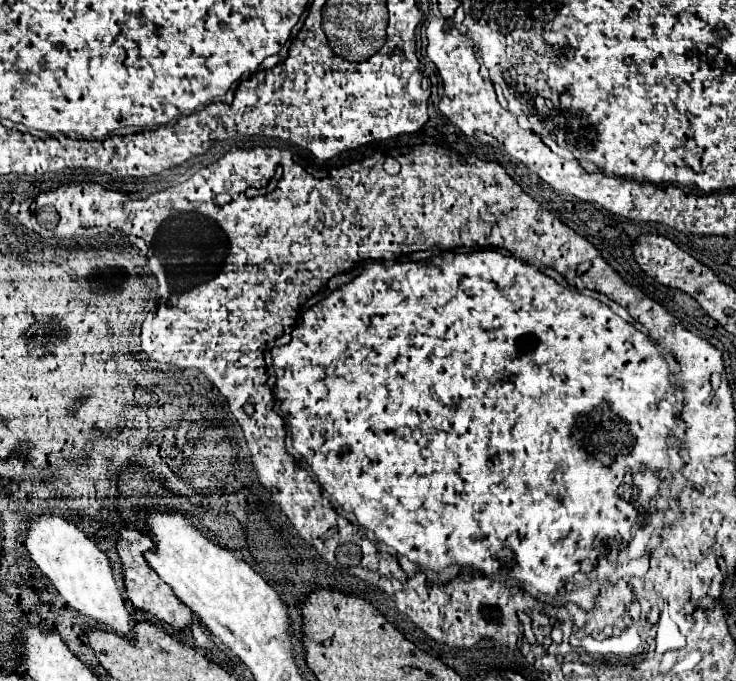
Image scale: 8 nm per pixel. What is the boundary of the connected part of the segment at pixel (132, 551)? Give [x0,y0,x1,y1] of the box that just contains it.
[117,528,197,628]

